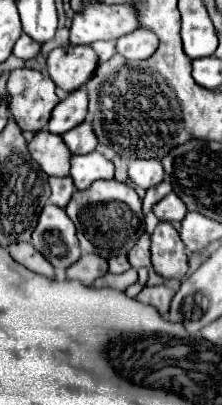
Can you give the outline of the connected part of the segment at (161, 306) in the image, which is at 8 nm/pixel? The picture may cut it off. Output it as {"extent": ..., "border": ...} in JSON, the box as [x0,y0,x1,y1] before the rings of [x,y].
{"extent":[136,283,174,317],"border":[[[164,283],[164,285],[156,285],[156,287],[144,287],[144,289],[138,293],[136,299],[138,299],[140,303],[146,303],[146,305],[156,307],[158,313],[166,317],[172,297],[174,297],[174,289]]]}

